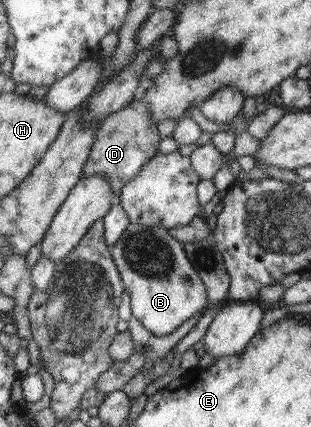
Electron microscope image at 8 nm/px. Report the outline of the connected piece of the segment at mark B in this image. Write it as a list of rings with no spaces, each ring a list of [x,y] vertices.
[[[131,223],[123,236],[113,245],[111,255],[124,282],[124,289],[131,298],[132,316],[140,320],[149,332],[157,336],[171,334],[189,317],[196,312],[204,312],[208,307],[207,289],[204,282],[187,259],[183,243],[173,238],[166,228]]]

